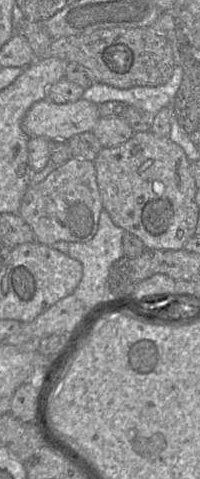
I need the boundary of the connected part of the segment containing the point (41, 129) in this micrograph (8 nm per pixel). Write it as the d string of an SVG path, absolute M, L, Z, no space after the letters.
M83 98L65 104L44 99L27 111L22 127L29 138L69 140L77 134L93 131L101 118L98 106Z

